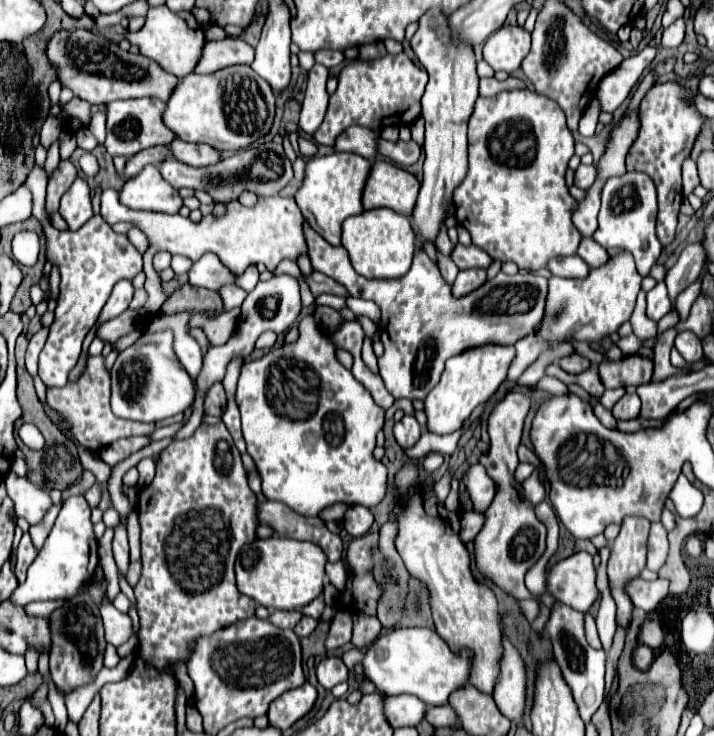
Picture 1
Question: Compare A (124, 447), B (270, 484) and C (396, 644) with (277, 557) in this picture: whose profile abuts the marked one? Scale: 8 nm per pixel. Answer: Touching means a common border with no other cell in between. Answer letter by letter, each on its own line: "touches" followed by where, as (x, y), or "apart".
A: apart
B: apart
C: apart

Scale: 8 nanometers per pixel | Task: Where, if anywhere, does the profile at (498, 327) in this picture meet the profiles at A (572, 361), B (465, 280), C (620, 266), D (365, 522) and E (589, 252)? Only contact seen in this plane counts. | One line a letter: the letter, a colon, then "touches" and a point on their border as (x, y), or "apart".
A: apart
B: touches (467, 293)
C: touches (544, 306)
D: apart
E: apart

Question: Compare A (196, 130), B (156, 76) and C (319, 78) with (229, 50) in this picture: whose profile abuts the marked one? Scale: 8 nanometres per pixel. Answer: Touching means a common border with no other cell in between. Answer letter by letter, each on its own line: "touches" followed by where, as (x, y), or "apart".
A: touches (222, 68)
B: apart
C: apart

